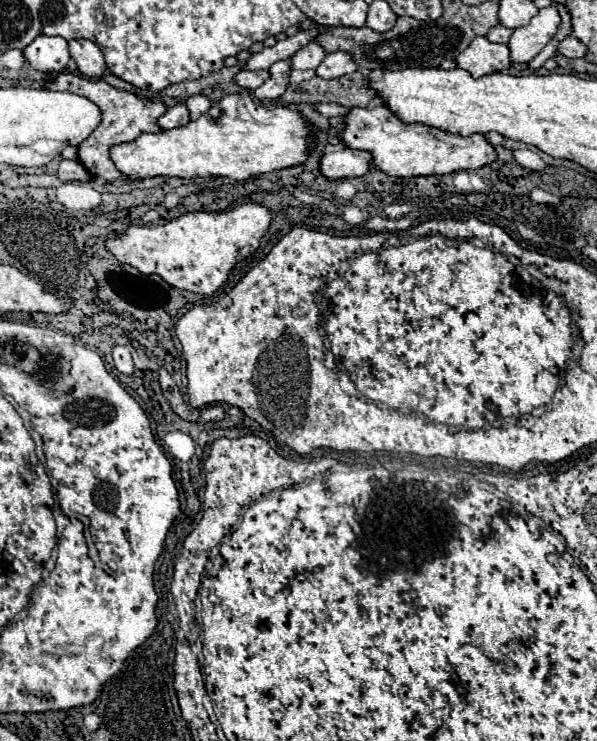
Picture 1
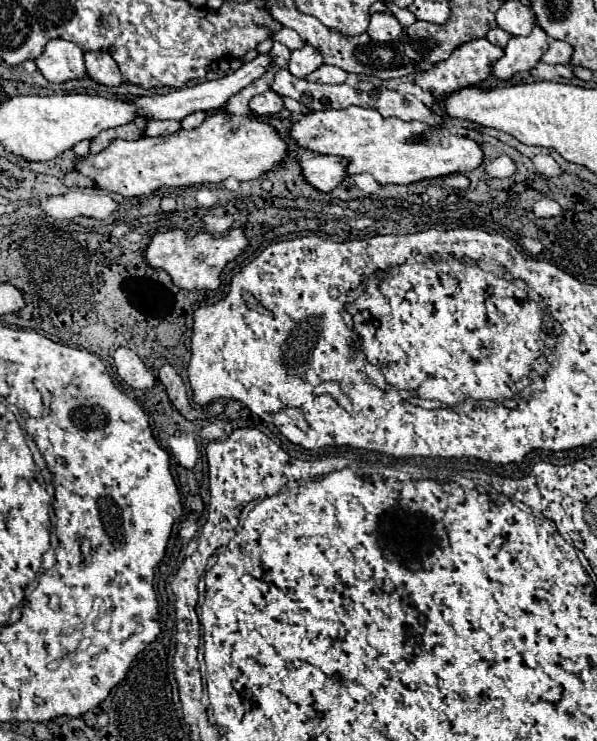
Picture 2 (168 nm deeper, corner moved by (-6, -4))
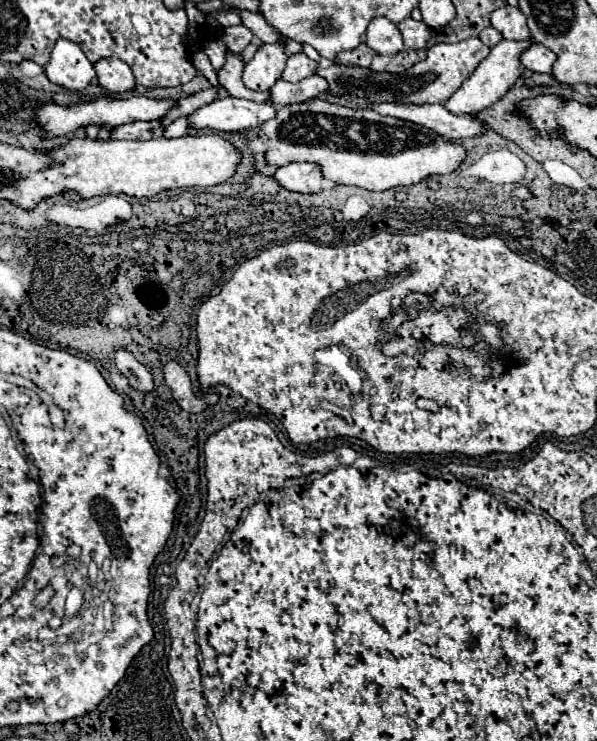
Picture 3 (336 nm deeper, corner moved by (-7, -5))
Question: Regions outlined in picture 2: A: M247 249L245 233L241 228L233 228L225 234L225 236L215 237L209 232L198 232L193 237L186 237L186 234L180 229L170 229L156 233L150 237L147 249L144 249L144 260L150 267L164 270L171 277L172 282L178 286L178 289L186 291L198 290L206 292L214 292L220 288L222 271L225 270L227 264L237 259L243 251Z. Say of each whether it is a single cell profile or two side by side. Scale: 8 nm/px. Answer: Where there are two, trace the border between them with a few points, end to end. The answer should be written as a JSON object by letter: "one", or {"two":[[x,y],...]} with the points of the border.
{"A":"one"}

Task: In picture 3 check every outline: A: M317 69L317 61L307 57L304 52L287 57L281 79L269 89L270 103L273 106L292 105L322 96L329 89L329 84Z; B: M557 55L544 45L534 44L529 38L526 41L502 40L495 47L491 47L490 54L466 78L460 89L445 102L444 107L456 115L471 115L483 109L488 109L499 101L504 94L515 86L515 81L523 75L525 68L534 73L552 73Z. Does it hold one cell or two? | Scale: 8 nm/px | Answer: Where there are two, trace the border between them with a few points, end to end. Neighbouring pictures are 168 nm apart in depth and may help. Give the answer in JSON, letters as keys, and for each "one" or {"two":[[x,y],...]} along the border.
{"A":{"two":[[317,72],[295,82],[281,78]]},"B":{"two":[[534,44],[529,46],[519,56],[519,60],[525,67]]}}

